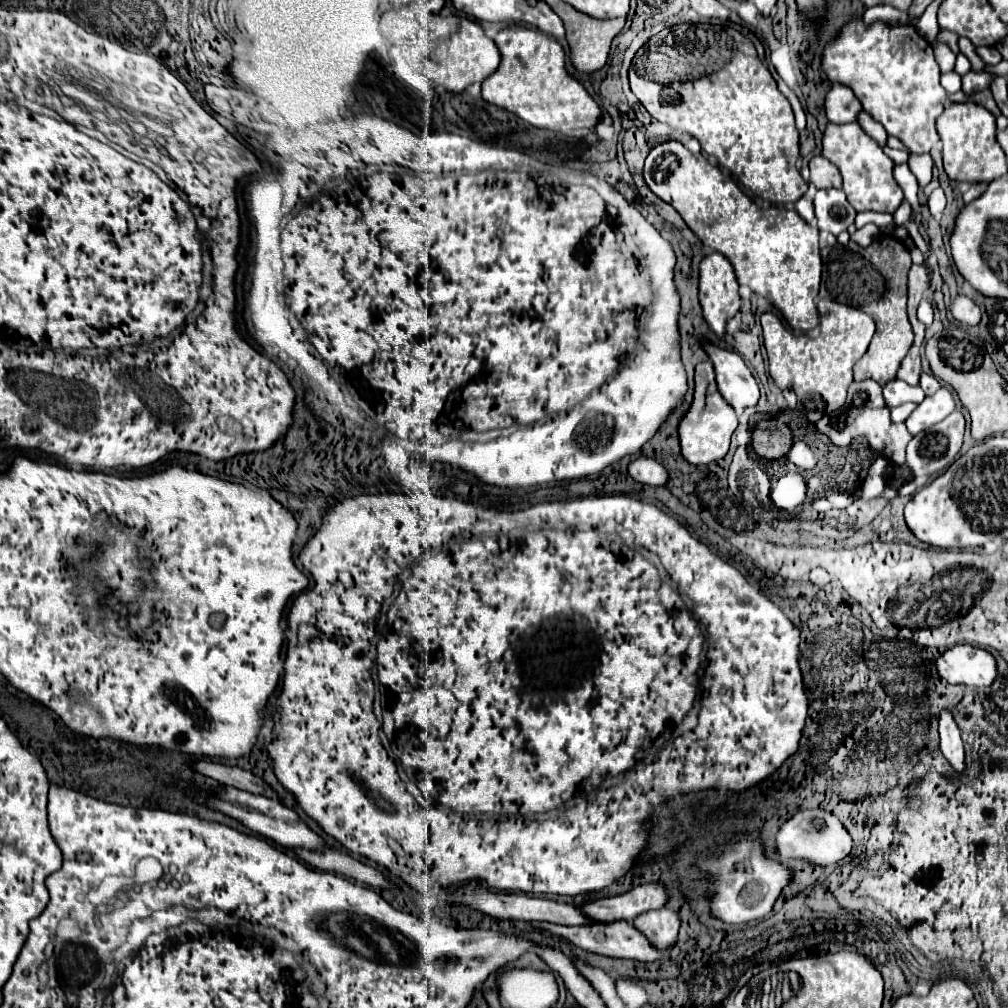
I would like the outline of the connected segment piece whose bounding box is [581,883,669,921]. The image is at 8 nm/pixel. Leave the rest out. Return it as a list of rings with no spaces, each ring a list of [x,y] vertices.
[[[647,883],[617,897],[591,901],[581,909],[587,913],[587,917],[599,921],[619,921],[619,919],[631,921],[645,911],[665,907],[667,901],[669,895],[661,883]]]

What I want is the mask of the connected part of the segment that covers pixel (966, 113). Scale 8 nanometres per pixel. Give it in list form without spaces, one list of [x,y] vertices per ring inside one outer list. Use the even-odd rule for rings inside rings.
[[[949,103],[935,121],[943,141],[943,165],[953,181],[993,181],[1007,171],[1007,157],[995,139],[995,117],[977,103]]]

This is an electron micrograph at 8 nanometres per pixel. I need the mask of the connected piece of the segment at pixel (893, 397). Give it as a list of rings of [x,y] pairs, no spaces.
[[[893,379],[883,387],[883,397],[885,397],[887,407],[897,407],[897,405],[903,405],[909,401],[921,403],[925,399],[925,393],[919,385],[913,387],[901,379]]]

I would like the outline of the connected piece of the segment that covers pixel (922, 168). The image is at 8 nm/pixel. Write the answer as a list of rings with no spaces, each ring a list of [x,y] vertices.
[[[923,153],[923,155],[911,155],[909,157],[909,169],[913,171],[913,175],[919,181],[919,187],[925,187],[931,181],[931,169],[933,169],[933,161],[931,155]]]

